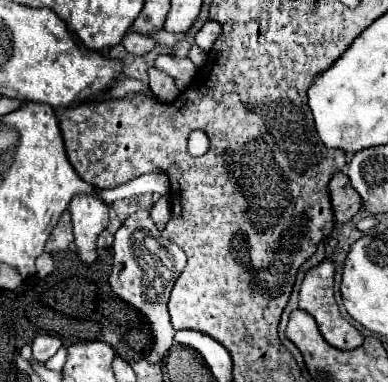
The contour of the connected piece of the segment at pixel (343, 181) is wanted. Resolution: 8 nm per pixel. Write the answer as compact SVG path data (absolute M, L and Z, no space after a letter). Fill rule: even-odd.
M337 172L329 182L331 204L337 222L349 222L363 206L361 196L353 190L349 178L343 172Z

